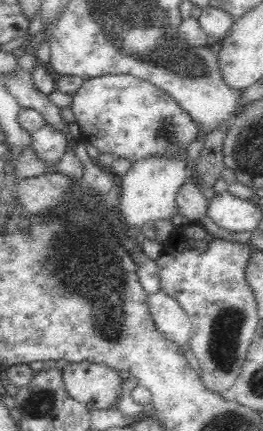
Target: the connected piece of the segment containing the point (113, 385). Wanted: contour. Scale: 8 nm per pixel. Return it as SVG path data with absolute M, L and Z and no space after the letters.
M71 362L60 371L69 396L77 402L83 403L87 408L114 408L115 400L119 398L121 393L124 393L121 390L122 380L118 371L105 366L103 363Z

